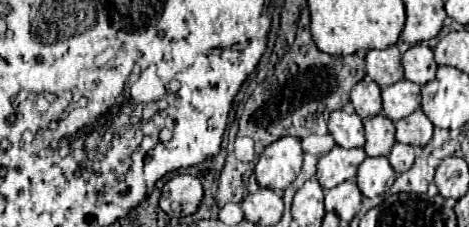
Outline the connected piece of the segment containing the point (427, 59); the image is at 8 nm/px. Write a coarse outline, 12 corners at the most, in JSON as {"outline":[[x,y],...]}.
{"outline":[[427,44],[411,46],[403,56],[405,78],[427,84],[437,64]]}

